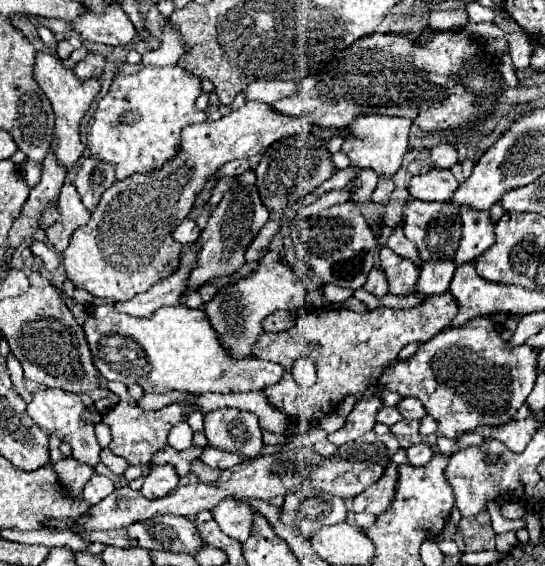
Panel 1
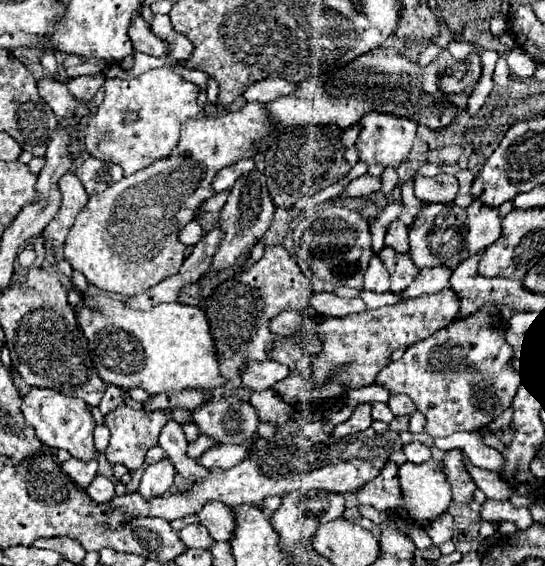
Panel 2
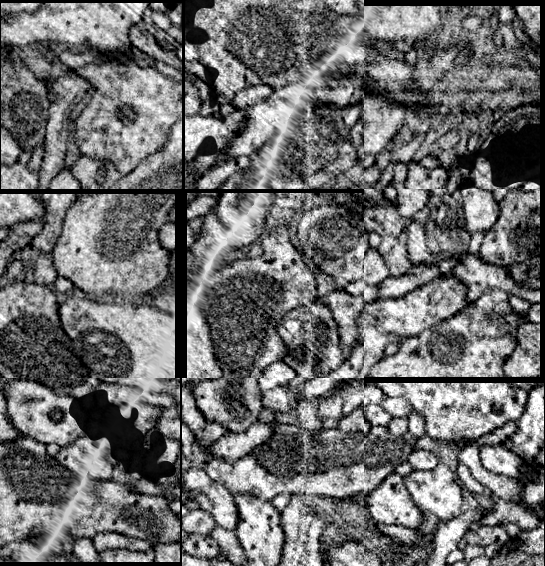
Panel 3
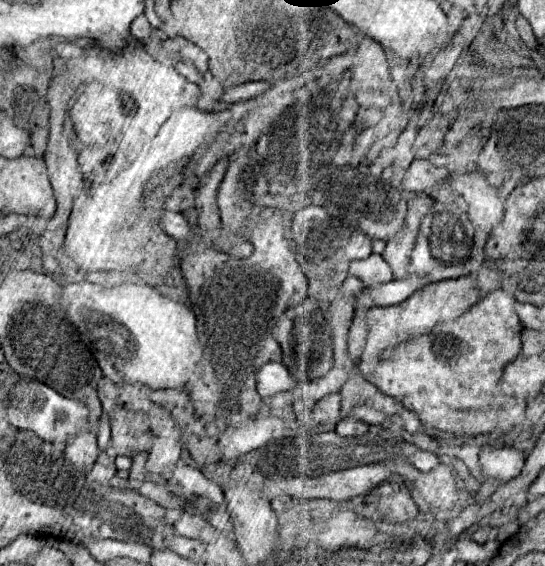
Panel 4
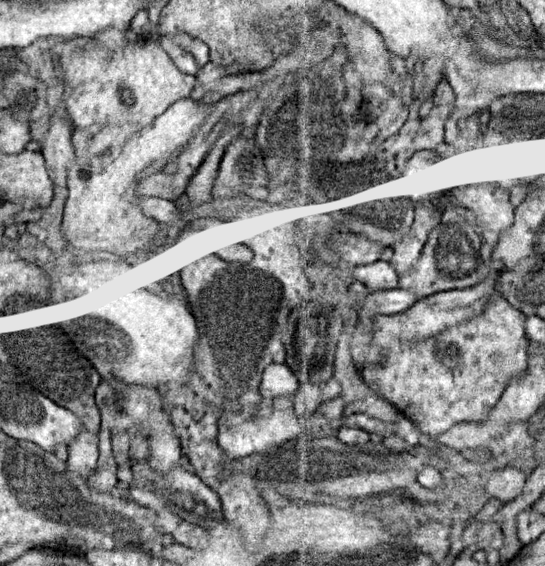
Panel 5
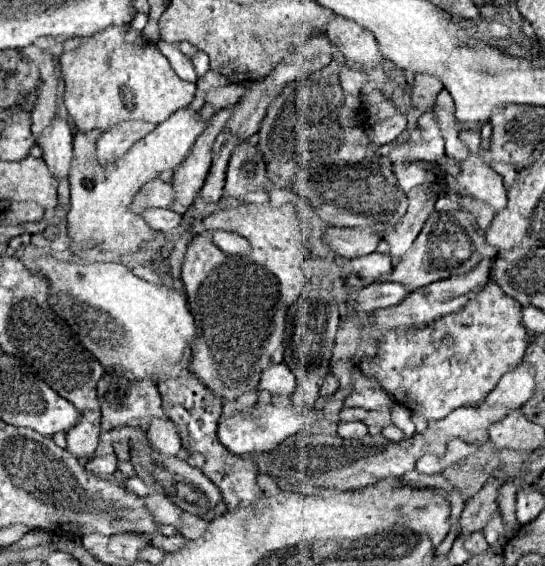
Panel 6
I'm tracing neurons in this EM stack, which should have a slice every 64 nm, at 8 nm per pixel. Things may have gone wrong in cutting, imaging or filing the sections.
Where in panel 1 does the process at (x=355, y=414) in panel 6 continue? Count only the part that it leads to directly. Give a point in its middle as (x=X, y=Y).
(x=387, y=416)

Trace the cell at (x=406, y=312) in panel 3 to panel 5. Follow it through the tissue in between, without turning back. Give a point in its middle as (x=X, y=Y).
(x=430, y=316)

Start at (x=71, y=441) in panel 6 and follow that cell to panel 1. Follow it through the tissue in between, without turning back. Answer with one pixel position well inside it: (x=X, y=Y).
(x=74, y=474)

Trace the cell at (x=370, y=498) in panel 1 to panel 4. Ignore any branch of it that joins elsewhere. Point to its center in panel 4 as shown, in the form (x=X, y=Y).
(x=395, y=503)

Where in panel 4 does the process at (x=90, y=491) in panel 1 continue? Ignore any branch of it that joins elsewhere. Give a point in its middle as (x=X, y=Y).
(x=98, y=473)

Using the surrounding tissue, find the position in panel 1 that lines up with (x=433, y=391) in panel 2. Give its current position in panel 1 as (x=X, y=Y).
(x=439, y=392)

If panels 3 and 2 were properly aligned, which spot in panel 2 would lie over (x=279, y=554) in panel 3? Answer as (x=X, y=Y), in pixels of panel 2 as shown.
(x=271, y=556)

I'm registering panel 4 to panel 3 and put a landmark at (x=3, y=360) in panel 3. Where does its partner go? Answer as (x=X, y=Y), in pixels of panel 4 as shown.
(x=12, y=351)

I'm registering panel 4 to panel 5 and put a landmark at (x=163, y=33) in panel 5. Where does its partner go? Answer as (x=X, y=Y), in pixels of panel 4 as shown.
(x=163, y=38)

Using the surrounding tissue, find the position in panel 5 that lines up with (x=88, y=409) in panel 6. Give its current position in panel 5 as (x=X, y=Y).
(x=87, y=418)

